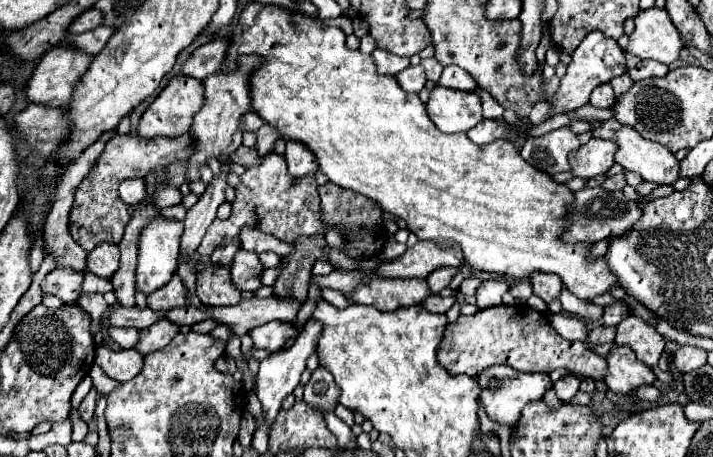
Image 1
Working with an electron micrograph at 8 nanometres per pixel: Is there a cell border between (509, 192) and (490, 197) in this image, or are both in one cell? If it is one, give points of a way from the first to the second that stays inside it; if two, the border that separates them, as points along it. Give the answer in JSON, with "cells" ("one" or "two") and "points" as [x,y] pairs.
{"cells":"one","points":[[499,201]]}

